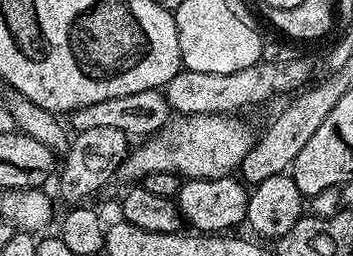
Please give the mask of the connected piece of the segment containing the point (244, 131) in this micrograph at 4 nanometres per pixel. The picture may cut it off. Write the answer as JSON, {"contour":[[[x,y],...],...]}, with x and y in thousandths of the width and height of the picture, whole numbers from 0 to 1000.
{"contour":[[[586,445],[584,453],[530,453],[501,457],[496,469],[479,473],[462,508],[433,523],[399,551],[397,570],[371,590],[363,613],[351,621],[346,680],[374,695],[363,703],[402,703],[425,672],[482,672],[484,680],[507,680],[513,699],[538,695],[643,695],[666,684],[677,668],[686,625],[697,609],[697,594],[708,594],[720,551],[720,520],[686,477],[674,453],[637,453],[632,445]]]}

